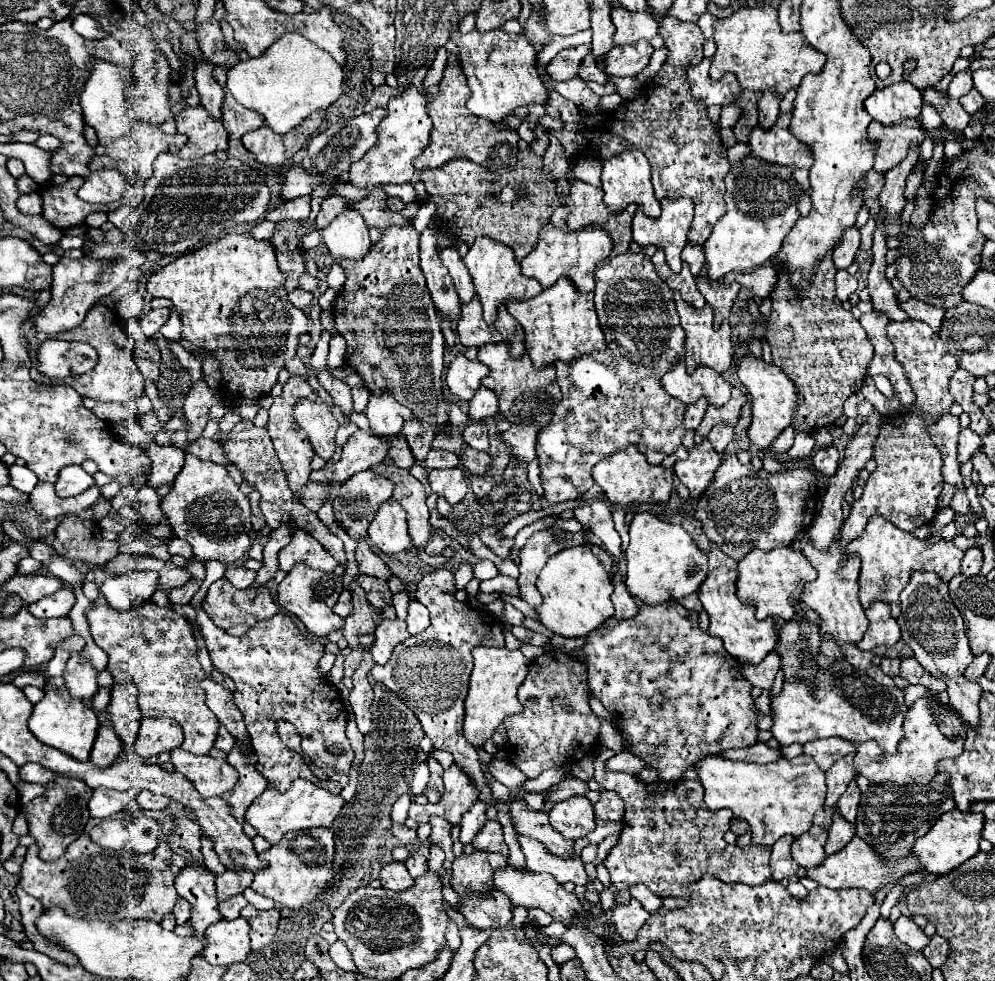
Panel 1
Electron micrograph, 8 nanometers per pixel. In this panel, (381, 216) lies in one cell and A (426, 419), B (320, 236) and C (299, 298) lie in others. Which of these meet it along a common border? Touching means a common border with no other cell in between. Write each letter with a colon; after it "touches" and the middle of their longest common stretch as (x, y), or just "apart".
A: touches (396, 225)
B: touches (361, 215)
C: apart

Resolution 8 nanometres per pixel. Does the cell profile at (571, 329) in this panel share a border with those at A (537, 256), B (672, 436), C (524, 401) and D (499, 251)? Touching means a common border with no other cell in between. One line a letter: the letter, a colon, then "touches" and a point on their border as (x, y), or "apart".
A: touches (570, 282)
B: touches (602, 332)
C: touches (534, 364)
D: touches (524, 299)

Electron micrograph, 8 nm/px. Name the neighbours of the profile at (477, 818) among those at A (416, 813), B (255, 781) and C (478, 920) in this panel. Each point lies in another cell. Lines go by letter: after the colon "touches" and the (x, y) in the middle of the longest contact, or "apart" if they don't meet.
A: touches (466, 811)
B: apart
C: apart

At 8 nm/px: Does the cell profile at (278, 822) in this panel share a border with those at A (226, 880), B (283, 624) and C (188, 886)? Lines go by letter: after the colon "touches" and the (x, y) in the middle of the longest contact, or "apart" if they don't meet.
A: apart
B: touches (322, 786)
C: apart

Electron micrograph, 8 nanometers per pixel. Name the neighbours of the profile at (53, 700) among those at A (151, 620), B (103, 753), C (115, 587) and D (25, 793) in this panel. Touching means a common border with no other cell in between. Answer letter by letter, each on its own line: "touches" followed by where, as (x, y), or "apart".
A: apart
B: touches (93, 742)
C: apart
D: apart

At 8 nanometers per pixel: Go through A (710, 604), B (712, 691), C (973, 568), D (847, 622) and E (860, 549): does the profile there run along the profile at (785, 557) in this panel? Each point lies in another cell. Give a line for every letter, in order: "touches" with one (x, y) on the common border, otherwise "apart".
A: touches (746, 603)
B: apart
C: apart
D: touches (813, 567)
E: apart

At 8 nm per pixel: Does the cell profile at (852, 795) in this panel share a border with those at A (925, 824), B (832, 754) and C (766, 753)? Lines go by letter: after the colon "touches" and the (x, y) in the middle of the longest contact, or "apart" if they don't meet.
A: touches (857, 808)
B: apart
C: apart

